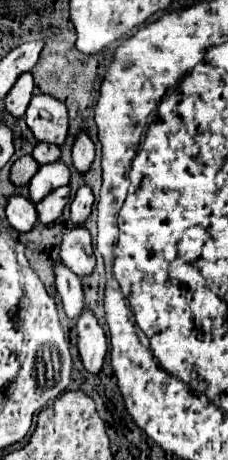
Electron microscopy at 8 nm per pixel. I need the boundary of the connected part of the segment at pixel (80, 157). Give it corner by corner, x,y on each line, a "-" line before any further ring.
81,130
75,138
75,144
73,144
73,164
75,168
85,174
93,162
93,156
95,156
95,144
93,140
89,138
89,134
85,130

